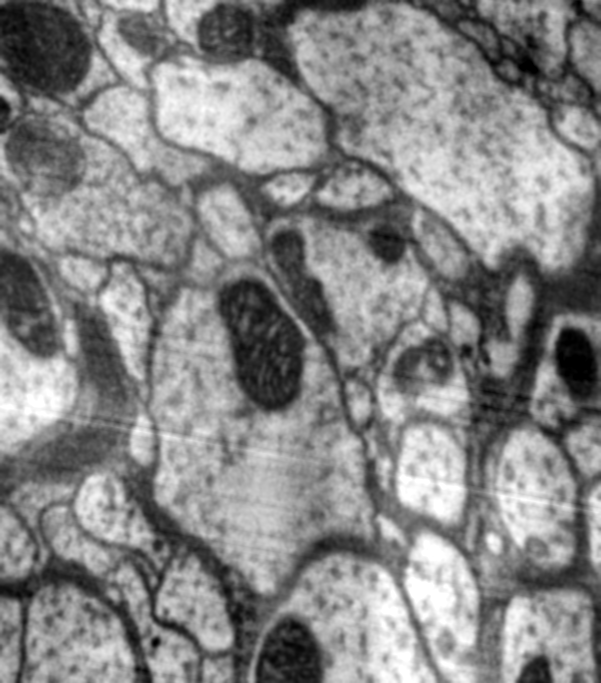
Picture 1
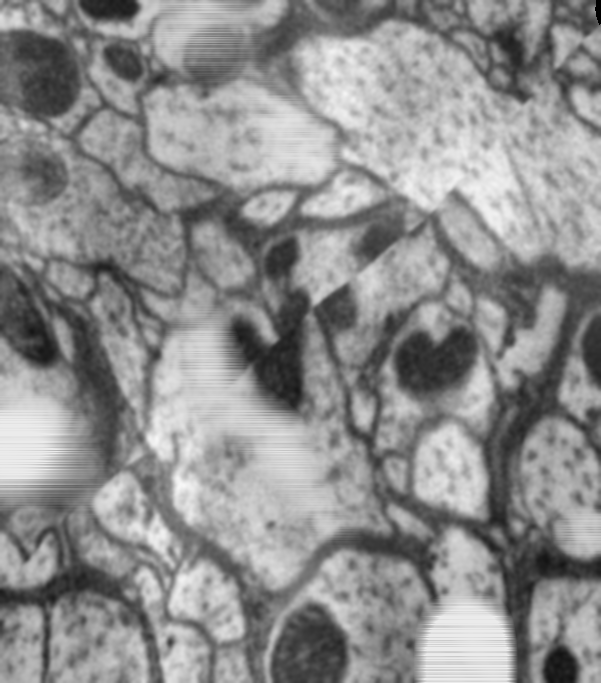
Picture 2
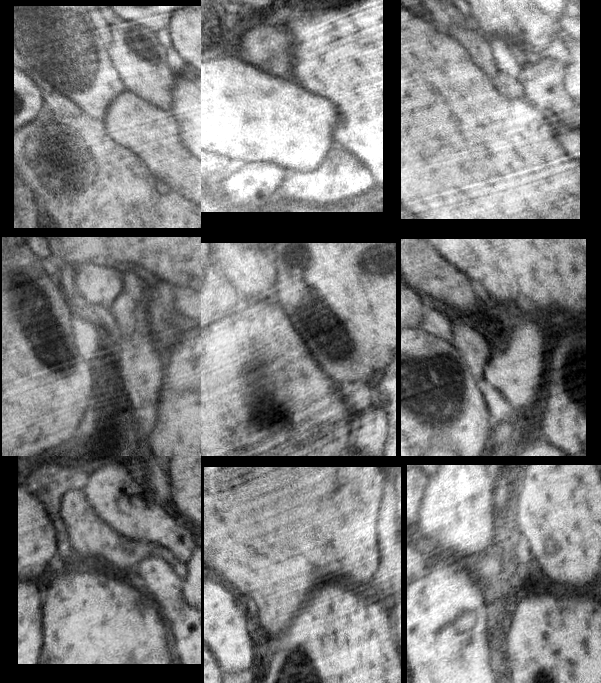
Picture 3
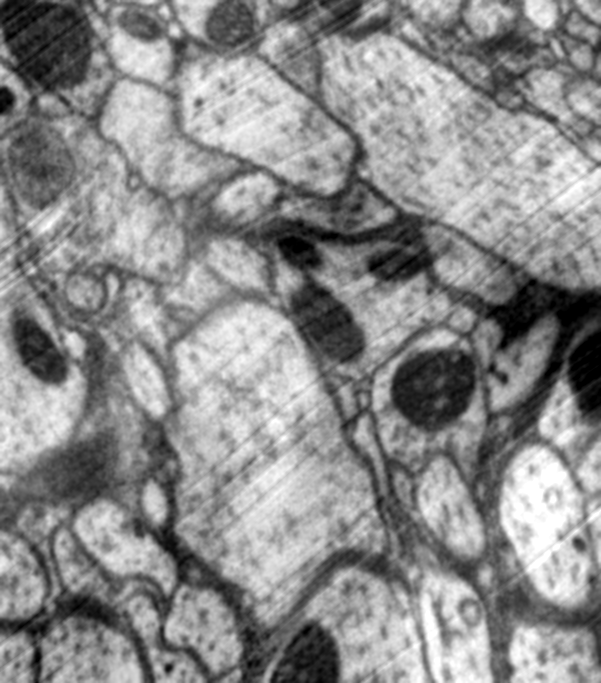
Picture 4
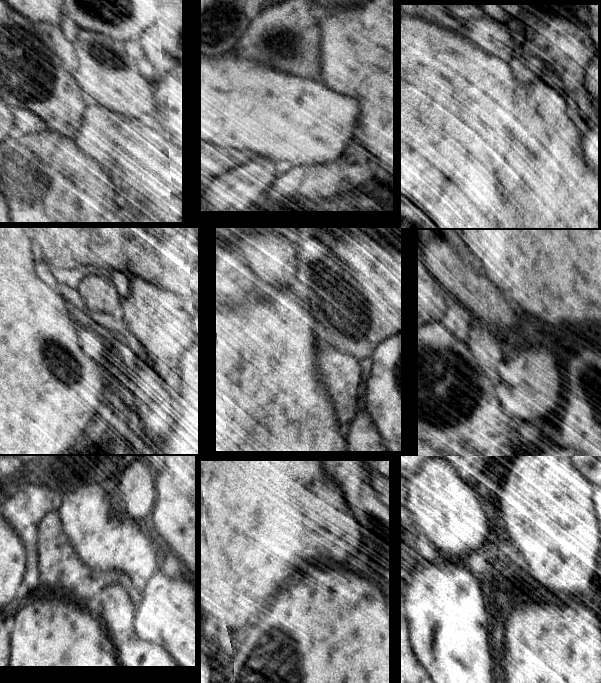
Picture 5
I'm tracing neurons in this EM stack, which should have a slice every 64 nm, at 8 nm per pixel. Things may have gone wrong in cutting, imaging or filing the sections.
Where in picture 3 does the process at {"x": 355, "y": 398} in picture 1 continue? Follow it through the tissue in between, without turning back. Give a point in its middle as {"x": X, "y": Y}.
{"x": 374, "y": 421}

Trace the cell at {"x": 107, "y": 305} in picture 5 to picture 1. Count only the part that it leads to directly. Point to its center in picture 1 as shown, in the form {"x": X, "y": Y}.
{"x": 82, "y": 274}

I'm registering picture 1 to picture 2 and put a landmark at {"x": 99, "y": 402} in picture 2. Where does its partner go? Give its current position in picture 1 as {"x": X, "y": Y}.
{"x": 105, "y": 389}

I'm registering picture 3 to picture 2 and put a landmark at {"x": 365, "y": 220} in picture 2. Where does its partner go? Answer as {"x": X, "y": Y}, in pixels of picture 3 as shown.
{"x": 352, "y": 203}

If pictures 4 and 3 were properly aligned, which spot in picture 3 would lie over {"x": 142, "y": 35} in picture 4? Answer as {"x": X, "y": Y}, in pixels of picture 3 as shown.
{"x": 145, "y": 57}

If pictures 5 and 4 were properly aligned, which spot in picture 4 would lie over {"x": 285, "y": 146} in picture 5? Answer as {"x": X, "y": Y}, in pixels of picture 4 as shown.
{"x": 288, "y": 169}

